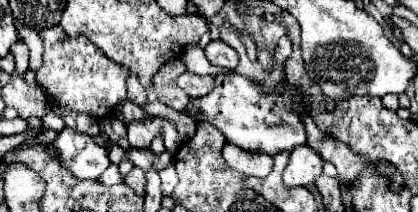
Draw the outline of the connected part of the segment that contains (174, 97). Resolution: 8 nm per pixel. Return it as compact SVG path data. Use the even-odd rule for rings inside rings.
M181 59L169 61L167 65L163 65L163 69L159 69L159 73L153 77L153 85L155 85L155 93L159 97L159 101L163 101L165 105L169 105L175 111L185 111L189 105L189 97L187 93L183 93L183 89L177 87L177 77L181 73L185 73L185 65Z

